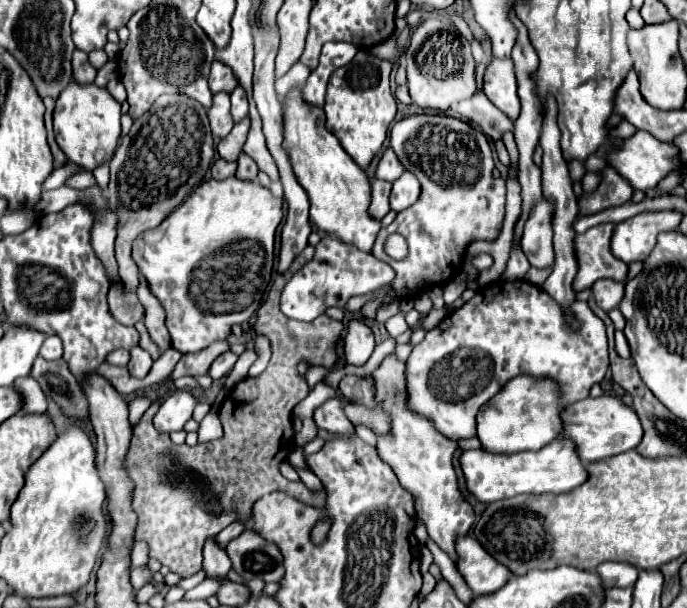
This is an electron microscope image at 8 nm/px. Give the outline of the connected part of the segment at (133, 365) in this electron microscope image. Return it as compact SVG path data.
M140 345L130 349L130 361L128 361L128 369L134 377L146 377L146 373L152 367L152 357L148 351L144 351Z

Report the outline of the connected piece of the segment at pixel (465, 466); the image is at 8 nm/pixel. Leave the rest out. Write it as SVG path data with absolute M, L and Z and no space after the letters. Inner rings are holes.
M554 439L544 445L540 451L522 451L522 453L490 453L484 449L464 451L460 457L462 471L466 475L468 491L482 503L492 503L498 499L510 499L520 493L562 493L586 483L590 477L586 465L582 463L572 439Z

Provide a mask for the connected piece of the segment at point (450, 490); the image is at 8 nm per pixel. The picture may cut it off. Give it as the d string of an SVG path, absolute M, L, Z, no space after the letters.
M392 353L364 379L346 375L340 381L340 391L346 401L364 405L368 409L382 407L382 411L390 417L390 431L376 433L376 453L384 463L392 467L400 485L412 493L416 515L426 525L430 539L456 561L456 535L466 535L476 519L472 505L462 497L458 489L458 475L452 463L458 441L440 435L430 419L410 409L406 391L406 363L398 361L398 357Z

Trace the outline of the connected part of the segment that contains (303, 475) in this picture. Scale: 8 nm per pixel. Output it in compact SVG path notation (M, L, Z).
M293 466L297 471L300 480L312 490L321 489L323 487L321 481L311 471Z

